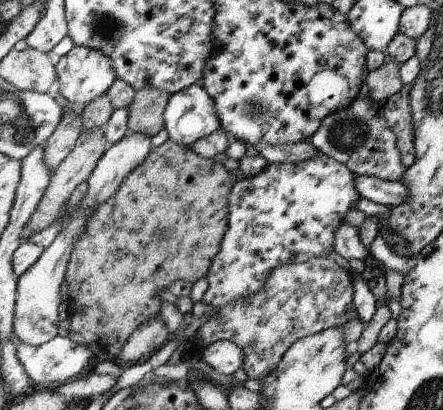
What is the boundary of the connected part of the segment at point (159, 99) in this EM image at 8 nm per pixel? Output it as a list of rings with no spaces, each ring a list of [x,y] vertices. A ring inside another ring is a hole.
[[[156,89],[135,92],[128,108],[127,128],[129,132],[155,137],[165,128],[163,115],[166,113],[170,95]]]

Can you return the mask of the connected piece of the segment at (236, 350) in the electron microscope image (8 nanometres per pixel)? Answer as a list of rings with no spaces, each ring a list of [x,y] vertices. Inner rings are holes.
[[[220,339],[205,346],[201,360],[220,374],[234,374],[244,366],[244,352],[232,340]]]

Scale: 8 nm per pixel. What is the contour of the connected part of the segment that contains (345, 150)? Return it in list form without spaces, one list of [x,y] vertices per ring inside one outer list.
[[[369,94],[359,96],[348,108],[342,108],[336,114],[328,114],[310,143],[326,156],[344,164],[355,175],[400,181],[406,172],[400,160],[400,150],[396,146],[396,134],[386,124],[383,105],[378,106]]]

